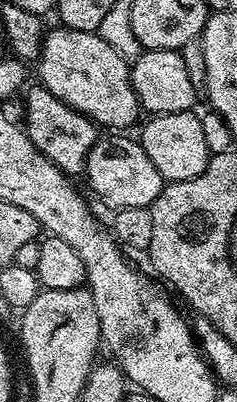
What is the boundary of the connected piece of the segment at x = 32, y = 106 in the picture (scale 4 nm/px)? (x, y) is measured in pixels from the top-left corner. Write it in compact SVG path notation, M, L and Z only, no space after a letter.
M38 86L27 93L23 125L33 147L37 147L41 155L45 155L62 173L68 175L82 174L86 170L89 151L101 136L95 122L90 121L84 113L61 103L57 95Z

